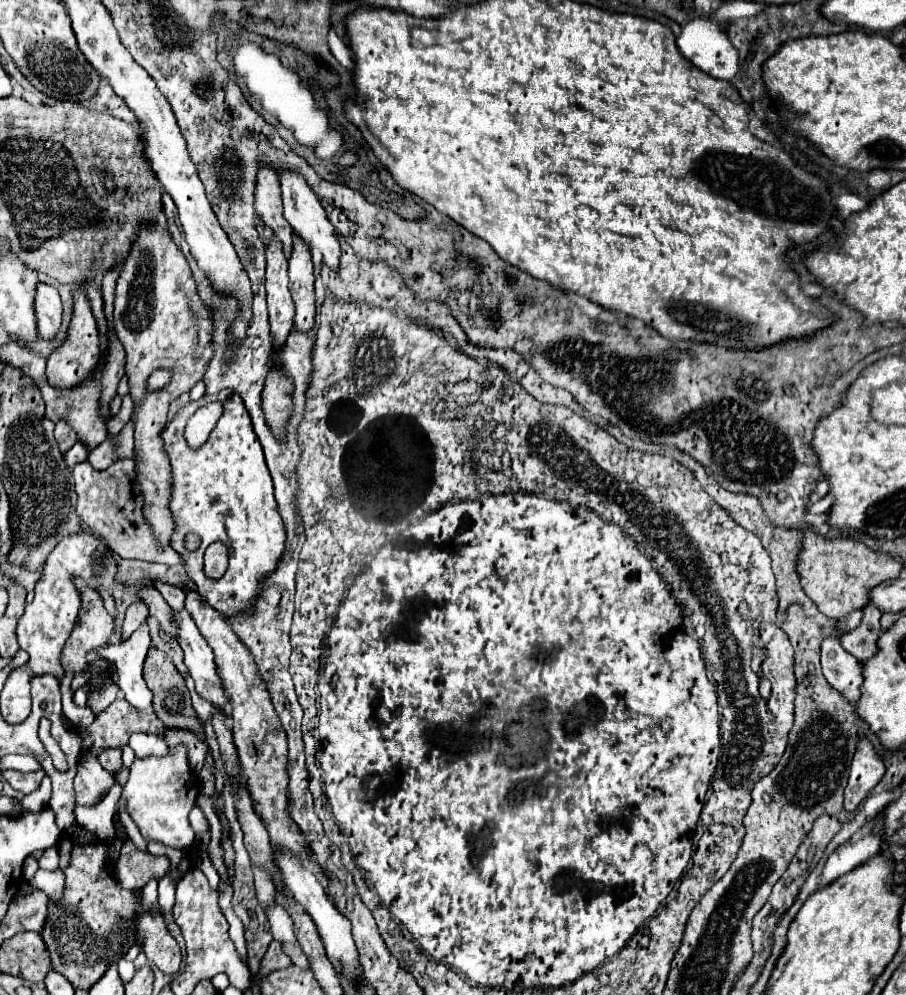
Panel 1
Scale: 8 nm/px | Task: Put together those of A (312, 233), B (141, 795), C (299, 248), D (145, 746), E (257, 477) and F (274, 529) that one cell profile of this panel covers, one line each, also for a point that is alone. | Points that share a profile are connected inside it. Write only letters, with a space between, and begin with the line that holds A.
A
B
C
D
E F

